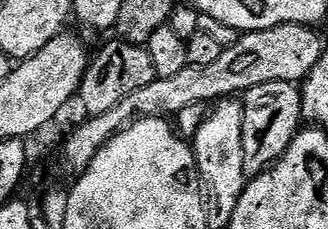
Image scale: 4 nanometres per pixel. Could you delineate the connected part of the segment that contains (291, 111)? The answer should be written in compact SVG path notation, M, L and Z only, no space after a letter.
M266 82L243 93L242 154L244 175L251 178L267 172L277 164L292 145L292 139L302 128L300 88L290 82Z

